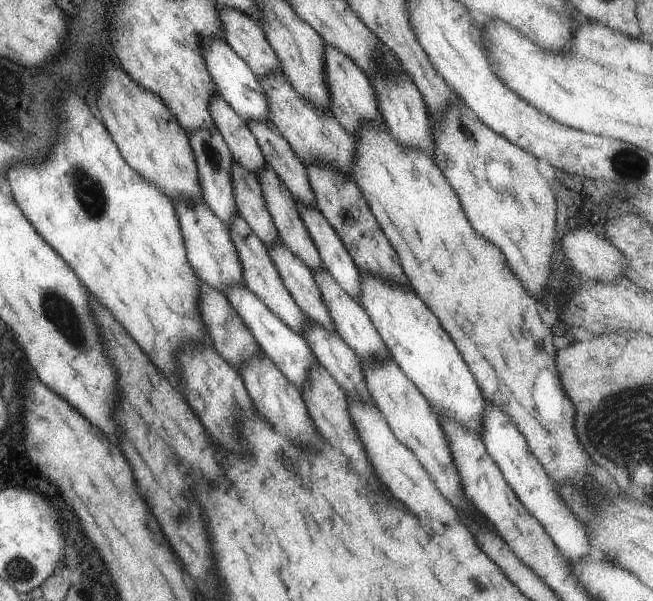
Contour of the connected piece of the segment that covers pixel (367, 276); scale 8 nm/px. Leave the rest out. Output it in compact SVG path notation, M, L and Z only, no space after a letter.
M363 271L360 274L358 286L360 289L358 290L357 301L364 308L375 330L382 338L389 356L396 362L408 380L415 384L421 396L433 408L433 412L437 412L439 417L441 415L449 417L480 434L480 426L482 425L480 420L482 419L485 400L477 386L475 377L467 370L467 365L457 352L457 348L453 346L453 341L449 340L449 336L443 332L437 318L433 316L433 312L427 310L427 305L419 298L419 295L411 286L407 288L398 285L382 277L379 273L372 273L371 271Z

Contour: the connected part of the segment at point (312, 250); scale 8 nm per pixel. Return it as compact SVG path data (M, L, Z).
M265 164L264 169L258 174L258 182L264 196L265 204L275 225L278 238L285 243L285 246L287 246L297 258L301 259L303 264L308 266L311 272L323 269L314 242L311 240L305 225L301 222L294 198L283 182L281 182L281 179L276 177L275 171L269 165Z

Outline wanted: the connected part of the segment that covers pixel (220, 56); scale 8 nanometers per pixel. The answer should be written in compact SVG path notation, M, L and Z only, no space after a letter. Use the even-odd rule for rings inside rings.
M217 37L211 39L202 50L205 66L212 78L215 92L223 97L229 106L246 122L268 120L267 97L259 86L254 72L245 64L242 58L239 58L233 49L224 41Z

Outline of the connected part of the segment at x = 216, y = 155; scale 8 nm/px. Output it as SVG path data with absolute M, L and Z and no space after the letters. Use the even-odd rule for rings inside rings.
M215 127L189 131L188 141L196 159L201 200L205 201L207 206L215 213L215 216L218 216L219 220L222 220L227 226L231 215L236 210L234 196L232 195L230 177L232 156L230 155L229 149L220 132Z

